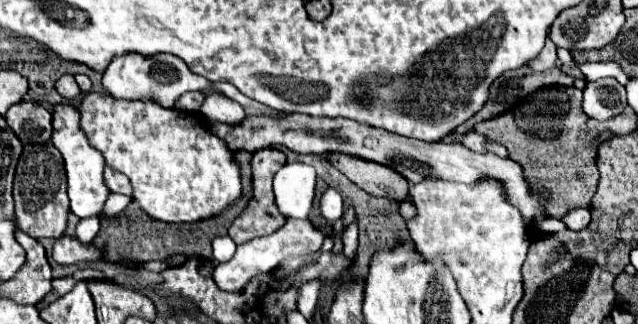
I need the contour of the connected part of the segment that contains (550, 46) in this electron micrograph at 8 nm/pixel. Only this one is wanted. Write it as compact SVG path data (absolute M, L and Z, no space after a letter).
M547 38L545 40L545 48L541 50L541 54L535 60L529 62L529 66L533 70L537 70L537 72L545 72L545 70L553 68L557 64L557 52L555 50L557 50L557 46L551 42L551 38Z

